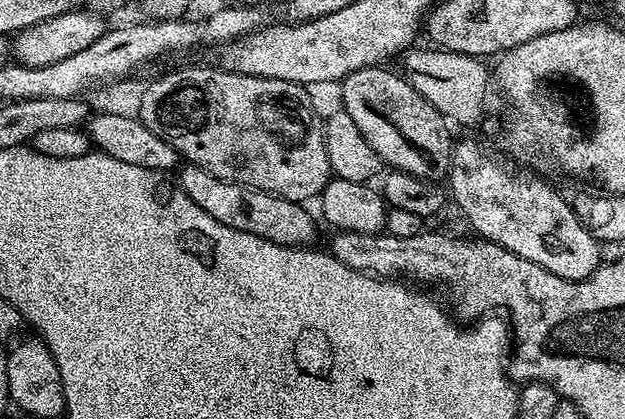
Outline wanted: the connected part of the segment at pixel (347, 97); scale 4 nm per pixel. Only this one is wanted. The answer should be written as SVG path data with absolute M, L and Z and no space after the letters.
M365 66L352 72L348 77L342 79L343 104L342 109L352 118L364 139L378 154L381 161L387 167L404 170L409 174L415 174L421 178L431 176L442 176L450 169L450 156L452 153L452 137L450 138L451 127L447 119L401 73L393 74L390 70L385 70L386 66Z

